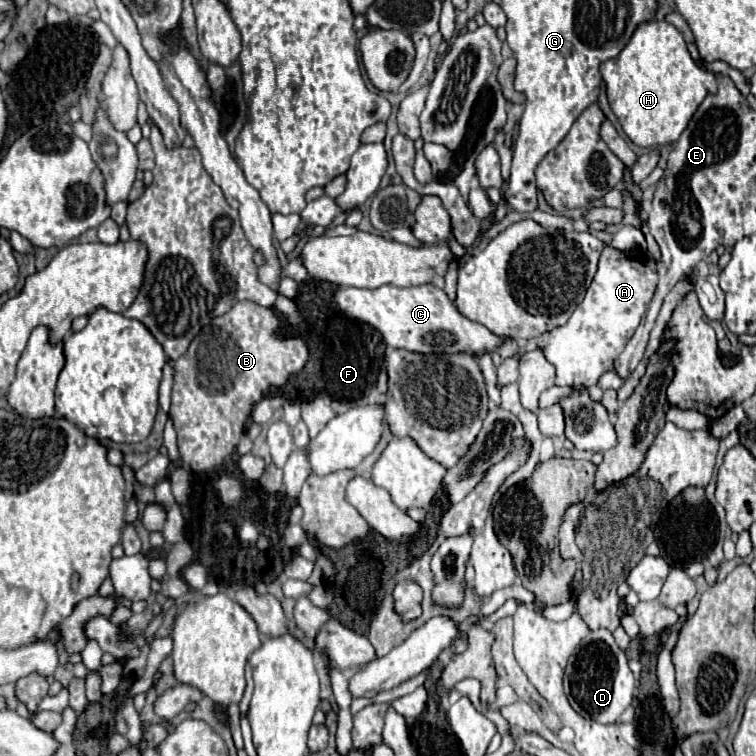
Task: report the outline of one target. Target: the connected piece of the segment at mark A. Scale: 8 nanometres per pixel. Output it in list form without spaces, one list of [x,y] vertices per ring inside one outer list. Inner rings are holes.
[[[605,248],[599,260],[599,270],[587,288],[583,302],[575,308],[569,322],[559,326],[539,338],[529,340],[529,344],[519,350],[517,358],[533,350],[537,346],[545,348],[545,356],[557,368],[559,386],[593,386],[597,384],[599,376],[613,368],[615,358],[623,352],[631,336],[635,334],[657,286],[657,266],[655,260],[649,258],[645,252],[627,250],[619,252],[613,248]]]

